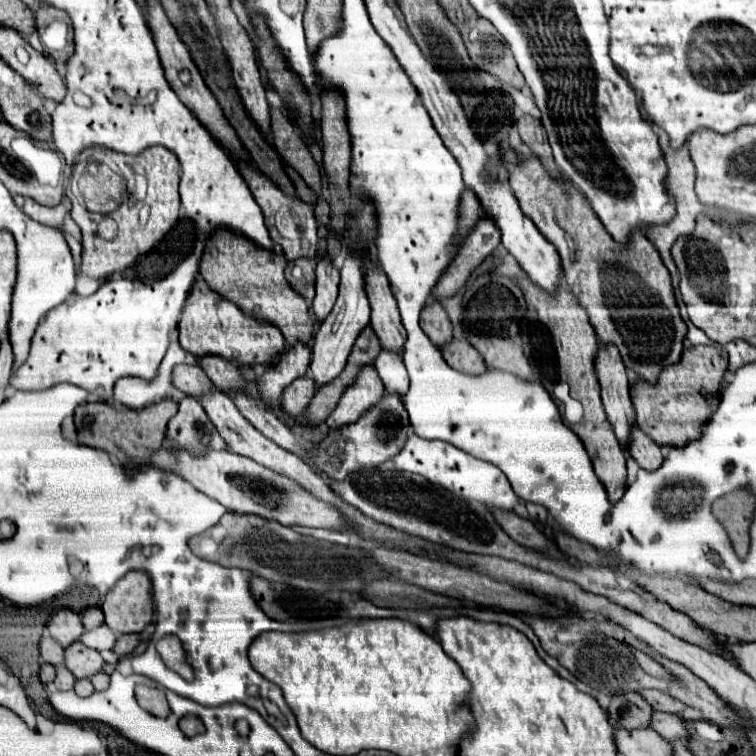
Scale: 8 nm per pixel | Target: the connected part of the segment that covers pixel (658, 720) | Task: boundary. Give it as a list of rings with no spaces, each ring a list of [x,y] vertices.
[[[654,712],[652,714],[652,724],[650,724],[662,738],[666,740],[684,740],[686,738],[686,728],[684,720],[676,714],[664,714],[664,712]]]

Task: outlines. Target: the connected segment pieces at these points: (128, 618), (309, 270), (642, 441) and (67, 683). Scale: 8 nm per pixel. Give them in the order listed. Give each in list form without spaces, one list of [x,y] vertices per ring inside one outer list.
[[[126,574],[106,594],[102,612],[106,626],[120,634],[140,634],[154,616],[150,578],[146,574]]]
[[[298,258],[296,262],[288,262],[288,268],[286,268],[286,278],[288,278],[288,284],[308,302],[312,304],[314,300],[314,264],[316,260],[306,260],[306,258]]]
[[[632,430],[632,442],[630,442],[630,456],[638,462],[638,466],[642,470],[654,472],[662,466],[664,462],[664,454],[662,448],[656,446],[656,442],[652,442],[642,430]]]
[[[58,666],[58,668],[56,668],[54,686],[56,686],[58,690],[72,690],[72,686],[74,686],[74,676],[70,674],[68,668],[64,668],[64,666]]]

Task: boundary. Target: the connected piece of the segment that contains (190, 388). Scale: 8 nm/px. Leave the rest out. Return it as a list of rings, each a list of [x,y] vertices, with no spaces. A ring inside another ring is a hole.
[[[178,364],[172,370],[172,384],[184,392],[198,398],[208,388],[212,388],[210,378],[204,374],[204,370],[198,364]]]

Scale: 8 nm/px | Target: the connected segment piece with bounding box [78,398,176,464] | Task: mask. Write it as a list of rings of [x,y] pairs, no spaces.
[[[168,398],[162,400],[158,404],[140,408],[140,410],[132,410],[132,408],[124,408],[124,410],[116,410],[114,406],[110,406],[110,424],[104,426],[108,430],[80,430],[80,442],[86,446],[94,446],[94,448],[102,448],[106,450],[110,456],[122,456],[122,462],[134,462],[134,464],[142,464],[144,460],[148,460],[150,452],[160,448],[164,442],[164,432],[166,432],[166,424],[168,420],[176,414],[176,404]]]

